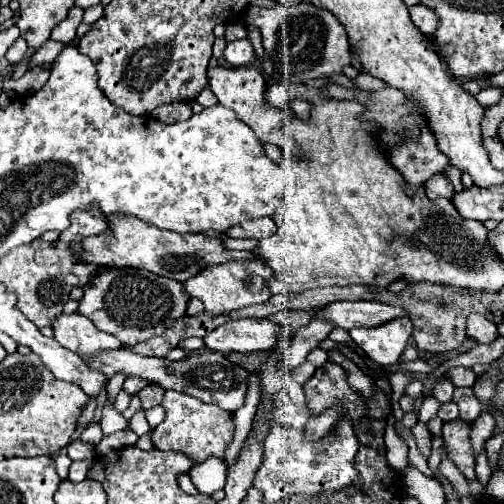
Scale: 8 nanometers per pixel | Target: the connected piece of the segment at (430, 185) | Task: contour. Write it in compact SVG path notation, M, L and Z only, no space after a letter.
M443 174L443 176L433 176L433 180L429 180L429 182L425 184L425 192L427 192L429 200L435 200L437 196L451 198L451 196L453 196L453 184L451 184L451 180L447 178L447 174Z

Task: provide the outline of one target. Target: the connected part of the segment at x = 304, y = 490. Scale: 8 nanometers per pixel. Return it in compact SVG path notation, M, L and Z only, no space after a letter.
M289 396L275 398L275 410L269 424L269 434L263 442L263 464L255 474L253 486L263 492L265 502L281 502L291 494L319 494L325 490L341 490L359 480L359 472L353 468L353 458L357 454L359 442L353 434L353 424L343 418L337 430L325 434L315 442L307 442L303 436L305 422L313 418L309 408L295 406Z

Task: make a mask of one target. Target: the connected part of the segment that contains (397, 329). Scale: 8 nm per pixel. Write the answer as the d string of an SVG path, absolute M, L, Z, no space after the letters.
M401 316L397 320L389 320L375 328L355 328L351 330L353 342L377 364L393 366L397 364L401 352L407 346L407 340L413 332L413 324L409 318Z

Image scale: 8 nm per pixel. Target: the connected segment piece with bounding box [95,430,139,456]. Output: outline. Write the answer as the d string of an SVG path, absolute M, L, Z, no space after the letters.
M121 430L104 437L95 450L98 455L106 456L121 447L135 445L138 438L133 430Z

